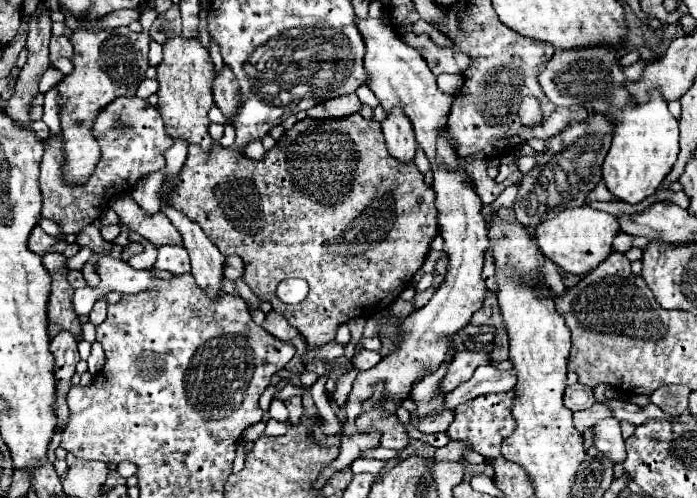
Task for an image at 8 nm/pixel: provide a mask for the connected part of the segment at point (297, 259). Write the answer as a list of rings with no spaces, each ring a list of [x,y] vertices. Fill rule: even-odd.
[[[353,114],[349,118],[341,118],[341,120],[313,120],[313,118],[305,118],[301,122],[297,122],[289,132],[283,134],[283,138],[275,144],[273,150],[267,152],[265,160],[257,162],[247,158],[245,154],[241,154],[239,150],[233,148],[223,148],[219,144],[213,146],[213,150],[207,154],[203,152],[199,146],[191,144],[189,146],[189,154],[187,160],[183,164],[183,170],[171,178],[173,186],[171,188],[161,188],[161,198],[165,198],[167,202],[167,192],[169,192],[169,204],[173,208],[177,208],[179,212],[183,212],[187,218],[191,218],[193,222],[197,222],[203,232],[215,242],[215,246],[225,254],[225,256],[239,256],[245,262],[245,284],[261,298],[271,302],[273,310],[277,310],[281,316],[287,318],[287,322],[299,330],[299,334],[305,338],[307,348],[319,348],[327,342],[331,342],[335,338],[335,332],[339,328],[339,324],[349,322],[351,318],[371,318],[377,316],[381,310],[387,310],[391,306],[391,302],[395,302],[399,298],[399,294],[403,292],[403,288],[411,282],[411,278],[415,276],[415,272],[421,268],[427,252],[429,252],[429,244],[431,240],[437,236],[437,210],[435,210],[435,192],[433,188],[425,186],[423,176],[419,174],[419,170],[415,168],[413,162],[409,164],[401,164],[399,160],[395,160],[385,146],[385,138],[383,138],[383,130],[381,124],[375,120],[365,120],[361,114]],[[285,278],[303,278],[309,284],[309,294],[303,302],[299,304],[285,304],[277,298],[275,288],[281,280]]]

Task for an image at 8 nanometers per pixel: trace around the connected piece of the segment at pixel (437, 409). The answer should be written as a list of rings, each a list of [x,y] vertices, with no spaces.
[[[451,358],[447,362],[443,362],[435,374],[427,374],[419,382],[419,386],[413,388],[411,400],[415,400],[415,404],[417,404],[417,430],[421,430],[423,434],[445,432],[447,426],[453,422],[453,412],[441,410],[443,396],[439,396],[439,382],[445,376],[449,362],[451,362]]]

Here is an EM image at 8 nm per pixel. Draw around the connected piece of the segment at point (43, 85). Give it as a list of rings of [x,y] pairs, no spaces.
[[[49,68],[45,74],[43,74],[43,78],[41,78],[41,82],[39,82],[39,92],[47,92],[47,90],[51,90],[53,86],[57,86],[59,82],[61,82],[61,78],[63,78],[63,74],[59,72],[59,70],[55,70],[55,68]]]

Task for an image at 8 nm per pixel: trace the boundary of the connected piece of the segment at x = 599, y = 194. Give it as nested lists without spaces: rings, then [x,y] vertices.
[[[599,182],[599,186],[595,186],[595,190],[591,190],[591,194],[587,196],[587,202],[615,202],[615,200],[613,194],[607,190],[607,186]]]

